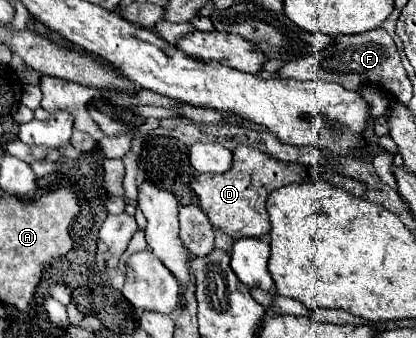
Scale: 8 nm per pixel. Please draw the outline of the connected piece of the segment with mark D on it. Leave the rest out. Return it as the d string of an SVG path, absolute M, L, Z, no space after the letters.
M238 145L234 149L234 165L226 173L196 175L192 179L192 189L200 199L210 223L234 239L242 237L264 237L270 231L270 219L266 211L266 199L274 189L290 183L304 183L308 179L308 165L286 163L270 157L268 153Z

